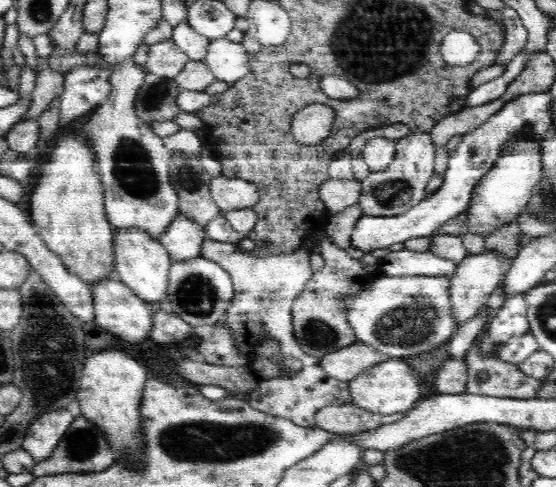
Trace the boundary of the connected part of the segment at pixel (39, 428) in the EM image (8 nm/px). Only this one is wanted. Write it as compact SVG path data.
M77 403L64 411L49 410L40 414L36 421L29 425L25 433L23 449L32 455L37 463L46 461L60 443L70 425L81 417L81 409Z

